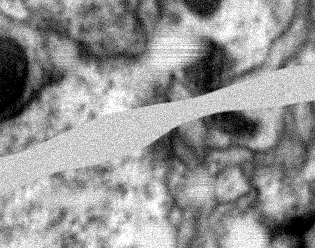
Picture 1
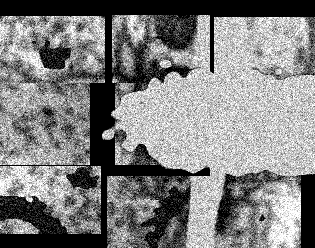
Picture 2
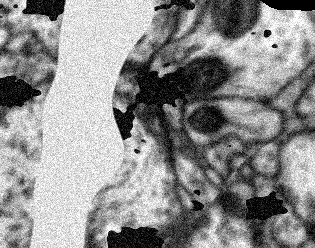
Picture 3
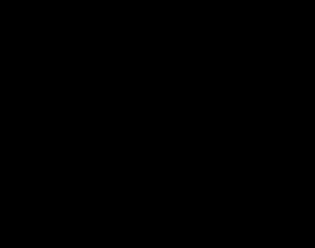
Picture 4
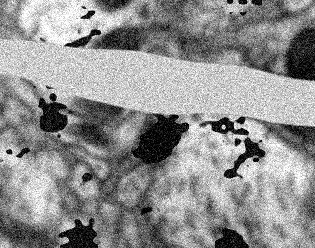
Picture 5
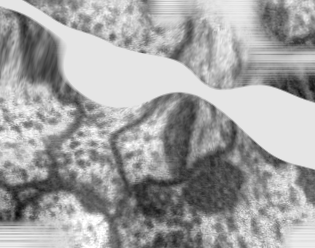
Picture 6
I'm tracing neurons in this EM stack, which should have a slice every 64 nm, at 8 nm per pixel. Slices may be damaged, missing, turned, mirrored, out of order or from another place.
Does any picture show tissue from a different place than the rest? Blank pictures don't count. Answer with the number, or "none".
6

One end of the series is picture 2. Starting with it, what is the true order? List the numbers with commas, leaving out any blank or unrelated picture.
2, 1, 5, 3

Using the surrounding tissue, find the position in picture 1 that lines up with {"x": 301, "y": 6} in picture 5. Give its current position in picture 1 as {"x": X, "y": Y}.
{"x": 14, "y": 14}

